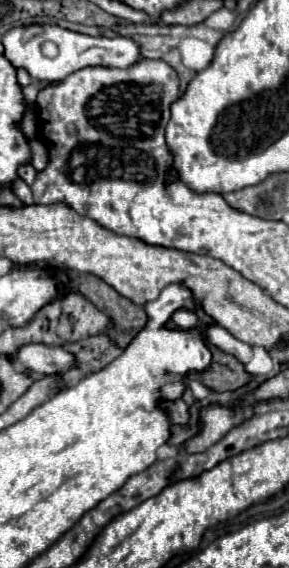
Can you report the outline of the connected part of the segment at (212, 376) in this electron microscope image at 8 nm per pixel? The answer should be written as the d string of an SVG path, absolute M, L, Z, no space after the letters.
M209 346L209 348L213 352L211 368L201 374L191 374L189 376L191 380L199 380L217 392L235 392L251 382L251 374L235 356L219 350L217 346Z

